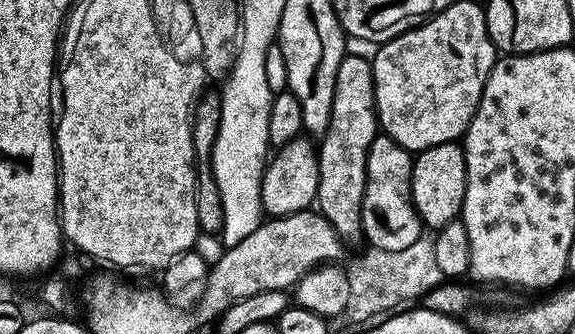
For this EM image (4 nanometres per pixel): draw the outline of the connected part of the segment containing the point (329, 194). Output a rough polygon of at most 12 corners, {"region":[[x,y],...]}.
{"region":[[345,55],[318,144],[318,204],[362,281],[378,134],[372,61]]}

